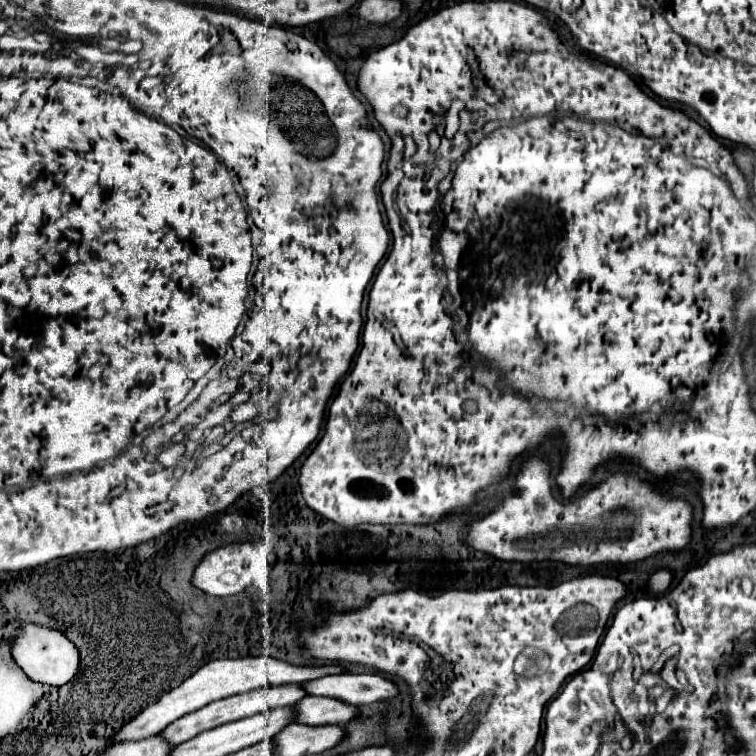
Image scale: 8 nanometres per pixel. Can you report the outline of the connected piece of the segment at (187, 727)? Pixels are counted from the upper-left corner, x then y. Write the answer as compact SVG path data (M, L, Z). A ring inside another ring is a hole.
M299 685L255 689L255 691L249 691L249 693L241 693L237 697L227 697L225 701L213 701L213 705L205 705L205 709L197 709L197 713L189 713L189 717L181 717L181 721L173 721L173 725L167 725L167 729L161 731L159 735L165 737L165 741L169 741L169 745L179 745L179 743L189 741L189 739L193 739L195 735L199 735L207 729L215 729L219 725L239 721L243 717L251 717L255 713L263 713L263 711L269 711L269 709L293 705L301 697L305 697L305 691Z

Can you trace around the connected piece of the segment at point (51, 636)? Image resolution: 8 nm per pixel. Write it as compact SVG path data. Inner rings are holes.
M35 623L21 625L15 631L9 649L11 649L11 657L25 671L25 675L33 681L39 681L39 683L61 687L79 669L79 655L77 655L75 645L61 631L55 631L55 629L49 629L43 625L35 625Z

